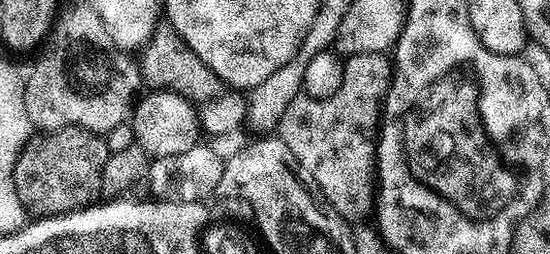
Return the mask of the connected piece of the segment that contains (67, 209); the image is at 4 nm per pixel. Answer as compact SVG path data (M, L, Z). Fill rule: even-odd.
M60 127L45 139L40 149L40 193L49 214L76 213L97 204L110 152L110 146L104 141L107 140L99 133L75 127Z

